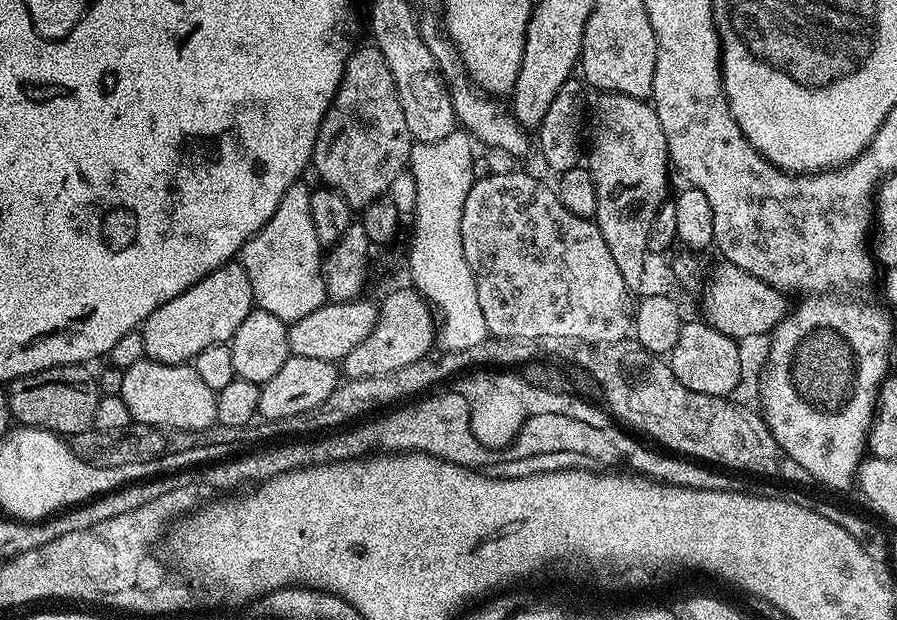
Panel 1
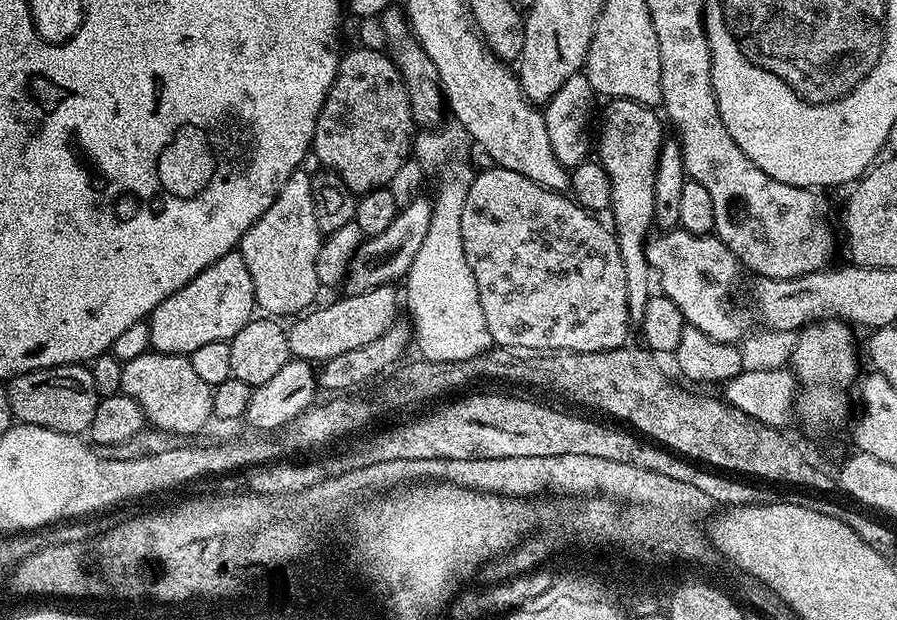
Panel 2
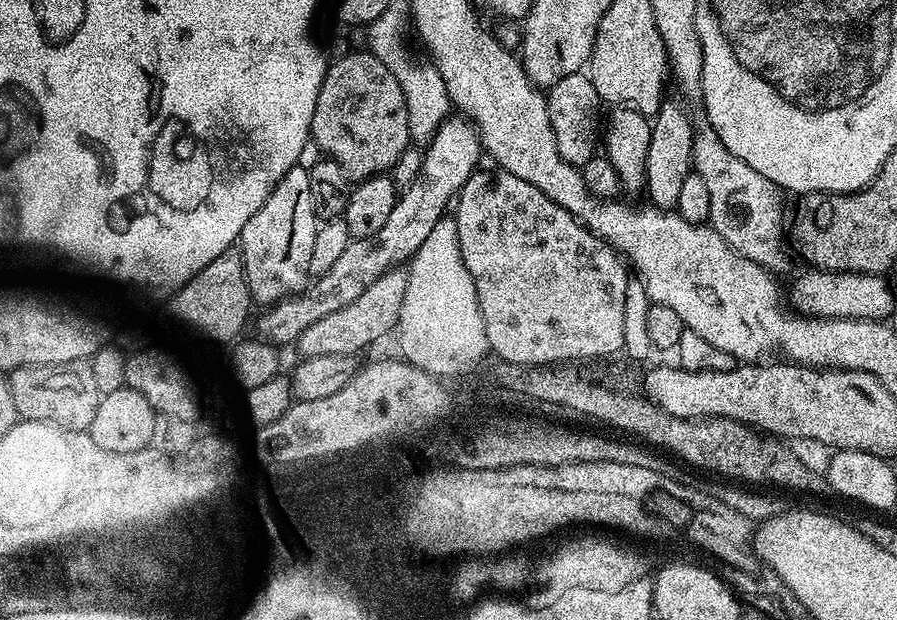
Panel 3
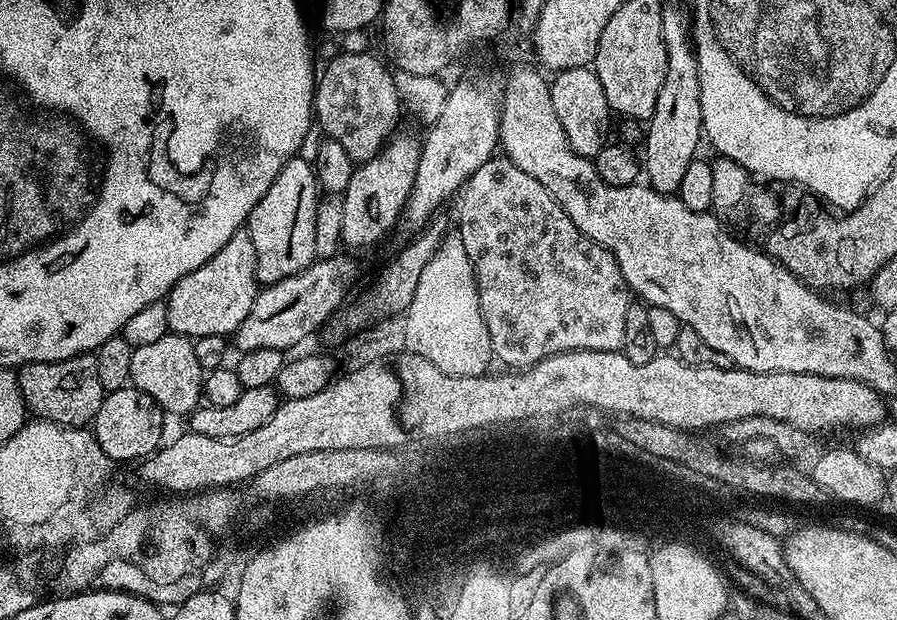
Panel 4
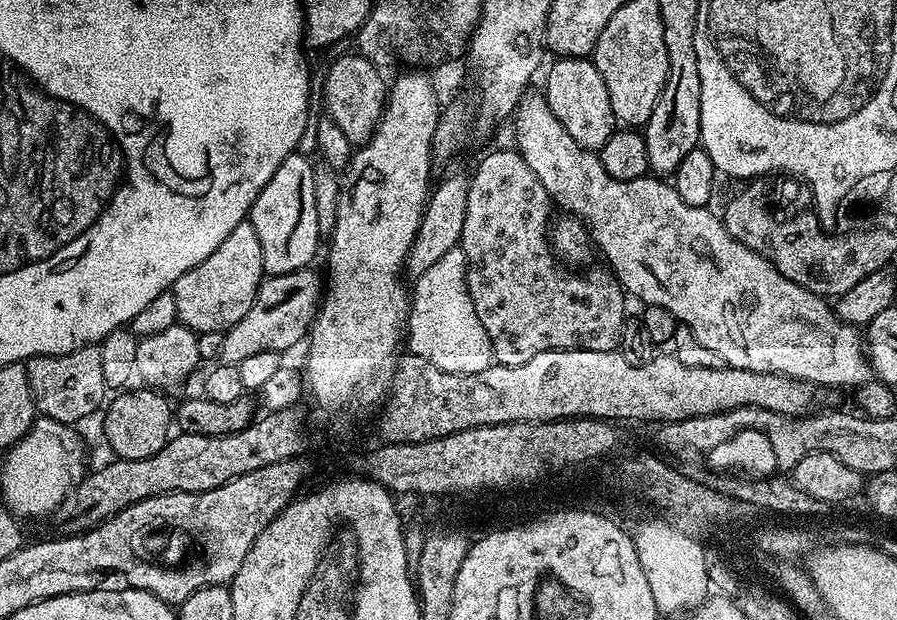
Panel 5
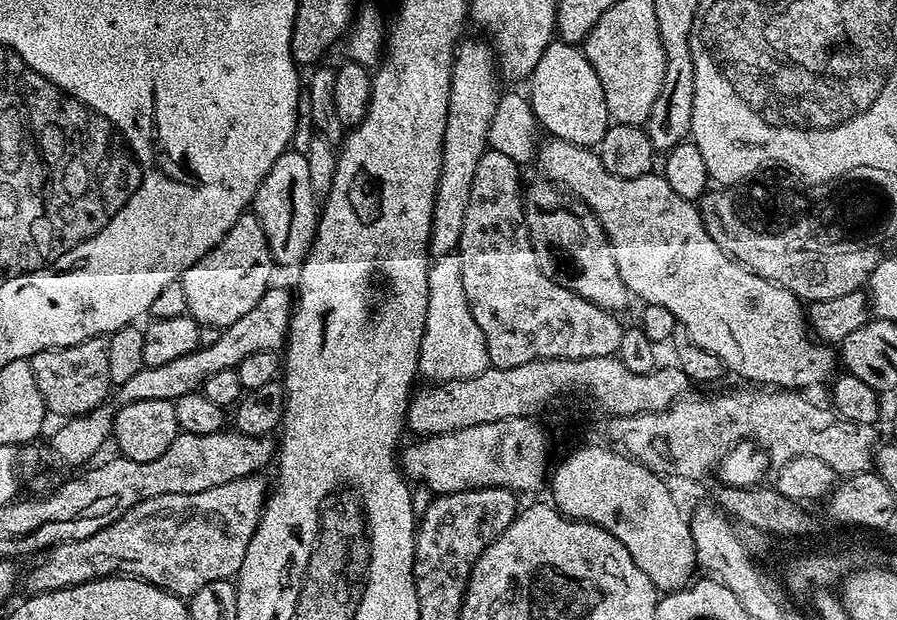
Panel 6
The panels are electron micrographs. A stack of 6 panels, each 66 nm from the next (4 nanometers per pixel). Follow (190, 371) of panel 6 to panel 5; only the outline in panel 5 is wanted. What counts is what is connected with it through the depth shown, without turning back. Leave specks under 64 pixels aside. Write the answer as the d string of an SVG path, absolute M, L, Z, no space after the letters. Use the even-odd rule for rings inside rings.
M315 267L299 268L290 274L281 276L268 276L260 281L260 289L243 318L238 318L234 326L224 333L222 338L222 350L218 357L221 364L241 364L245 358L251 358L253 354L266 354L267 352L287 353L287 348L292 348L296 343L303 341L309 335L312 319L316 317L316 309L319 308L322 299L322 287L320 288L320 276L315 272Z

